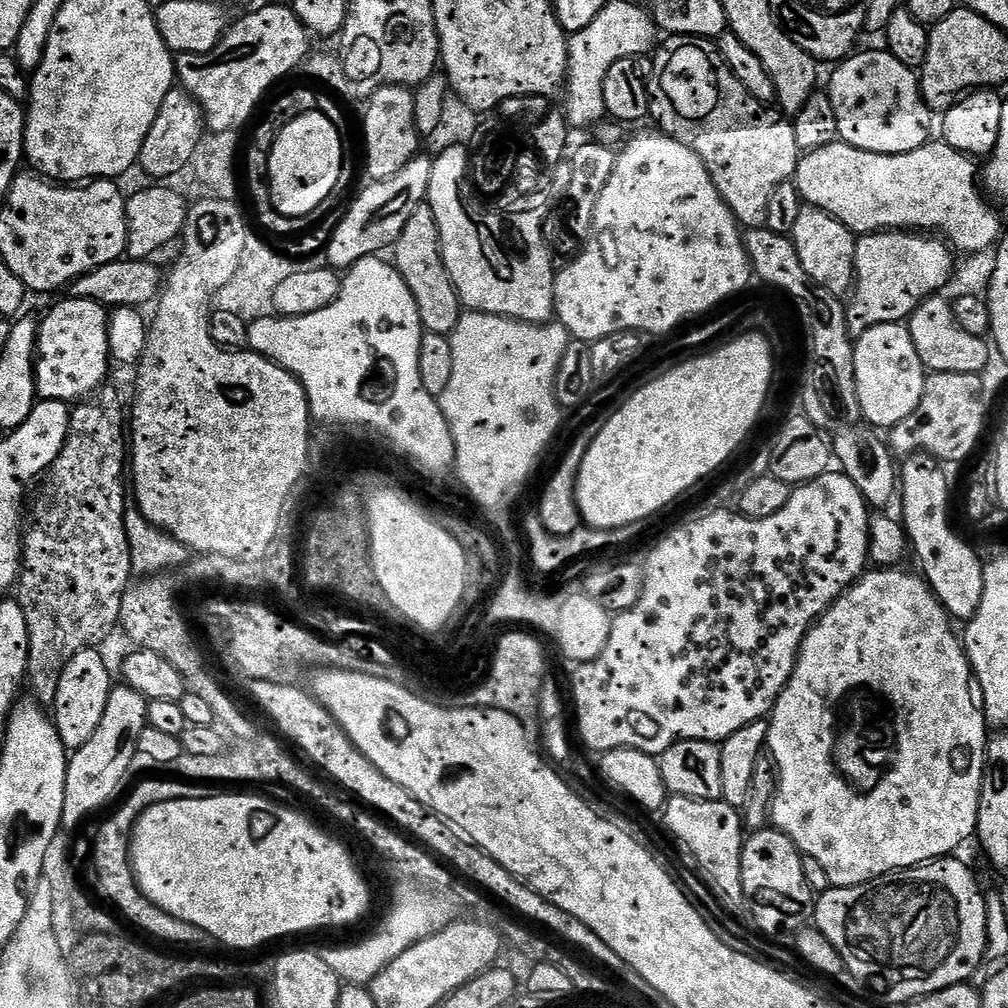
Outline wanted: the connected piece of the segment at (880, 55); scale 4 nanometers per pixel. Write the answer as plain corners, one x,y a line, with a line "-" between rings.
886,50
849,55
835,65
836,73
826,85
838,114
840,140
874,154
906,154
929,143
934,113
920,93
917,73
902,66

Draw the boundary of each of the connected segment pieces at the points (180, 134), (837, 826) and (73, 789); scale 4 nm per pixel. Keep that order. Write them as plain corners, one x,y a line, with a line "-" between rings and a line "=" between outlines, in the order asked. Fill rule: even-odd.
173,87
162,102
162,110
158,110
158,118
154,118
154,126
150,126
150,134
146,134
146,142
142,142
138,166
156,182
167,181
164,180
167,176
168,179
176,177
190,162
190,158
196,156
205,139
204,132
206,125
196,99
183,88
=
903,567
895,568
876,568
875,570
865,571
864,575
848,588
844,593
836,599
835,602
825,610
823,616
809,628
804,636
804,641
800,647
800,657
796,659
796,669
793,670
792,676
788,679
788,685
782,690
782,694
776,700
776,704
772,707
770,719
768,720
768,742
766,745
770,755
770,760
774,765
775,771
779,774
780,785
776,788
776,797
773,795
770,800
771,819
774,821
775,827
781,832
788,835
795,842
796,847
800,849
804,856
814,858
814,862
822,865
822,870
826,870
826,878
829,885
833,888
849,888
850,886
858,886
870,882
879,876
885,876
891,872
901,872
903,868
917,868
920,864
926,864
941,858
948,858
953,855
952,852
959,846
963,840
972,840
976,835
976,823
978,822
978,802
980,801
980,791
982,790
982,774
984,773
984,755
988,749
988,741
990,739
990,729
983,712
983,694
980,684
973,678
971,663
968,656
964,653
964,646
961,637
952,627
953,621
948,615
948,611
940,605
940,599
932,593
932,587
928,585
923,575
917,574
915,571
903,572
=
115,685
94,737
69,755
61,820
65,831
74,831
82,818
102,807
115,794
134,758
137,759
138,738
147,727
147,720
148,703
145,697
128,685

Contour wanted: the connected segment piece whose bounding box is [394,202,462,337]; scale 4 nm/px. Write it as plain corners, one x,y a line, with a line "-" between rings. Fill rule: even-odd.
427,202
420,204
418,210
410,214
410,222
406,222
406,227
394,245
395,252
394,266
402,274
406,286
410,286
410,294
414,294
421,329
450,337
460,321
462,305
440,253
438,222
434,218
434,210
430,210

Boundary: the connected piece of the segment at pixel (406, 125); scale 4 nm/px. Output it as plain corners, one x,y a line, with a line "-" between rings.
382,86
367,97
368,109
364,112
364,148
368,151
368,172
373,181
385,180
398,174
418,155
422,137
416,131
413,93
410,88

